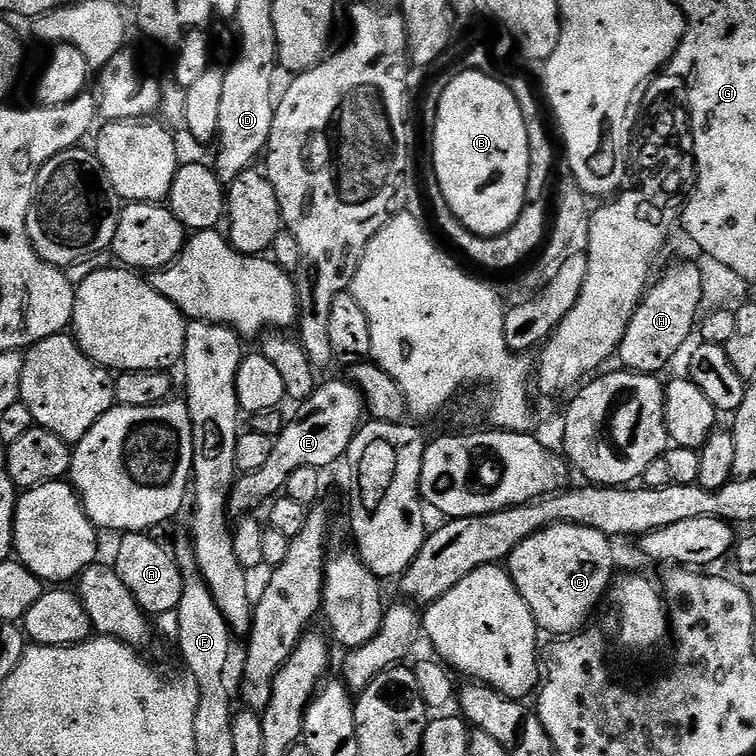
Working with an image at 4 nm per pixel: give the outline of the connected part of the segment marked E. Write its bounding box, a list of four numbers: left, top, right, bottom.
[228,379,365,518]

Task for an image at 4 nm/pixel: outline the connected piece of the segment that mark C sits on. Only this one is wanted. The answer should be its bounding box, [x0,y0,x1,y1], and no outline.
[506,524,613,638]

